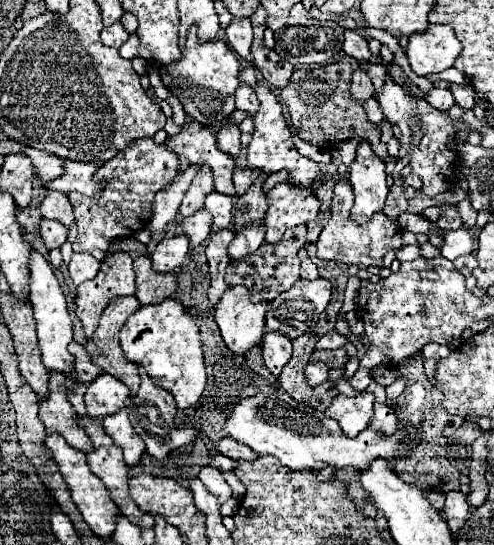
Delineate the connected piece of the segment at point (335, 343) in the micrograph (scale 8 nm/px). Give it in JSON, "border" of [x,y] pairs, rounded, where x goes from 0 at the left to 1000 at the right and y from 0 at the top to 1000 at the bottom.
{"border":[[[666,607],[662,615],[654,615],[646,626],[642,626],[642,637],[646,640],[682,640],[682,637],[694,637],[702,629],[702,618],[682,611],[682,607]]]}

